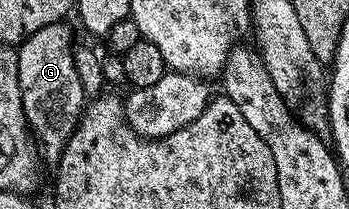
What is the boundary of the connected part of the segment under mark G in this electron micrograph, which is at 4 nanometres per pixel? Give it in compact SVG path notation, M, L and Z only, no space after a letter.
M55 22L19 43L18 84L22 92L27 127L31 131L39 153L52 164L59 163L69 136L76 131L80 115L84 112L86 95L75 67L72 30L64 22Z

